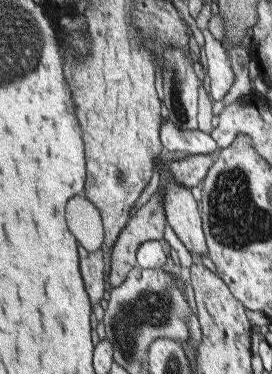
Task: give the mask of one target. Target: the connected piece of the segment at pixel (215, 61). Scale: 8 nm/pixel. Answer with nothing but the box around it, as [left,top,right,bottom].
[200,29,234,101]

